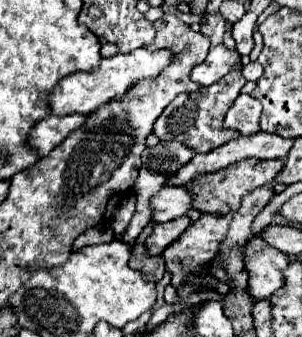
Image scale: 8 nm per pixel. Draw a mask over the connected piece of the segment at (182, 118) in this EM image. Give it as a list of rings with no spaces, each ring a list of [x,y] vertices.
[[[237,68],[237,70],[231,70],[223,80],[219,80],[217,84],[213,84],[209,88],[199,88],[189,94],[179,94],[155,122],[153,134],[159,140],[179,140],[179,142],[195,148],[201,154],[207,154],[207,152],[215,150],[217,146],[229,142],[231,138],[237,138],[237,132],[221,132],[221,128],[223,128],[223,118],[225,118],[227,110],[233,106],[235,98],[239,96],[241,88],[245,86],[245,82],[247,80],[243,80],[241,70]]]

